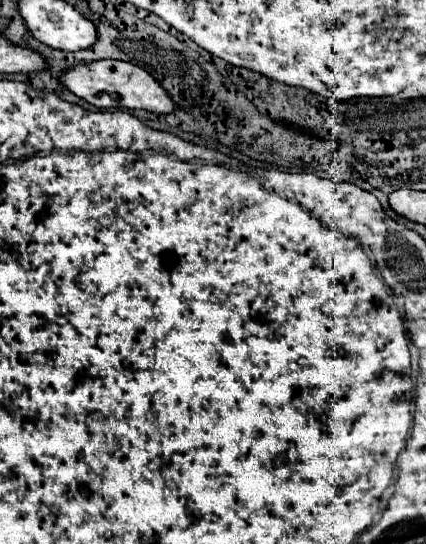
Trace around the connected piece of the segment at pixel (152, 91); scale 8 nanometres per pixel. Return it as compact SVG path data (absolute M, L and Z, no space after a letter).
M95 60L89 64L75 64L59 76L59 82L69 92L73 92L75 96L89 102L95 108L143 108L157 114L169 114L175 110L175 104L171 102L167 92L161 88L161 84L153 80L149 72L145 72L143 68L131 62Z

